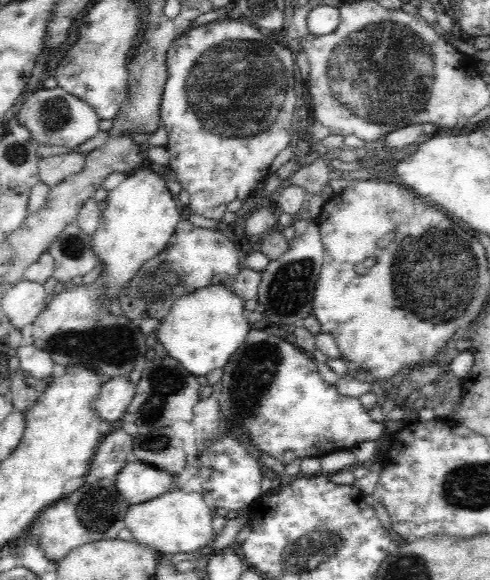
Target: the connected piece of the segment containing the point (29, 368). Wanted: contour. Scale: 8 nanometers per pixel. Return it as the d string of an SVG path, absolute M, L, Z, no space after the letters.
M33 343L20 345L17 348L16 356L20 362L21 372L38 381L51 377L57 371L51 355L47 351L35 347Z

